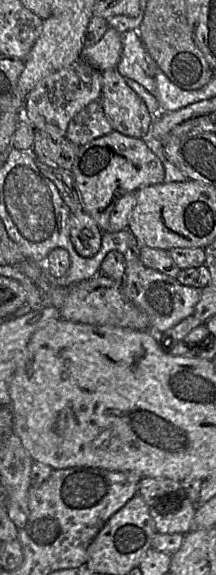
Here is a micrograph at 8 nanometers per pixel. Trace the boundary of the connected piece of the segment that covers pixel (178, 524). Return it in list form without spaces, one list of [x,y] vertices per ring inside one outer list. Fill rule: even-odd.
[[[179,494],[175,500],[169,503],[169,506],[178,505],[178,508],[169,513],[156,512],[153,507],[150,507],[150,514],[154,520],[157,532],[162,534],[187,534],[193,529],[193,519],[197,505],[187,499],[179,499]]]

